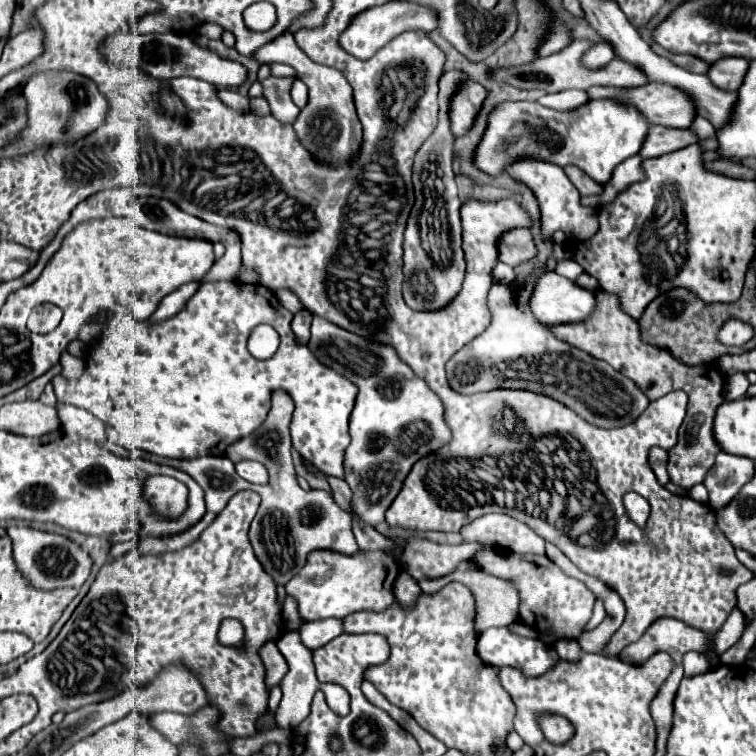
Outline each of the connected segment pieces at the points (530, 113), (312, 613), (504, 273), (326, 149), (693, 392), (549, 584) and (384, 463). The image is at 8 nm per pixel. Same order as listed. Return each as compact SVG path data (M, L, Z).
M589 100L571 112L549 110L537 102L505 102L489 116L489 128L477 148L475 164L479 170L497 176L511 160L533 156L557 166L573 164L597 184L605 184L617 164L639 152L649 126L633 104L621 104L617 100Z
M319 550L309 554L305 566L285 584L285 590L289 596L297 598L299 612L305 620L345 618L359 610L385 610L395 598L391 596L391 588L395 586L397 574L399 564L385 552L359 551L355 556L343 556Z
M502 262L497 263L497 266L495 267L493 274L497 282L504 284L513 282L515 278L514 269Z
M291 30L287 34L281 34L279 40L265 44L255 54L255 60L261 62L261 64L269 64L269 62L289 64L297 70L297 78L303 80L309 86L309 102L301 110L301 114L297 116L293 128L299 136L299 142L309 152L313 152L313 156L317 156L321 162L331 164L331 162L351 160L353 154L357 154L357 150L361 146L363 130L361 130L361 122L355 114L351 84L347 82L343 72L339 72L337 68L321 66L321 64L313 62L311 58L307 58L307 54L301 52L301 48L297 48Z
M605 290L597 292L597 308L593 316L585 322L575 324L561 324L553 326L553 332L557 338L567 340L569 344L585 350L587 354L601 358L609 362L615 370L631 378L649 400L657 400L671 390L687 390L689 406L687 416L683 420L683 426L679 430L679 442L675 448L669 450L669 476L673 484L679 484L683 488L693 488L695 484L705 480L705 474L715 464L715 456L721 450L715 436L713 436L713 418L723 398L723 384L725 376L719 372L715 364L681 364L667 348L657 348L653 344L647 344L641 340L641 330L637 320L631 316L625 316L621 312L617 296L609 296Z
M485 550L481 554L475 556L475 562L487 570L493 576L505 578L515 582L519 594L521 594L521 606L519 606L519 618L523 624L543 632L543 630L551 630L557 636L565 636L565 638L577 638L581 636L583 626L589 622L591 614L593 614L593 604L595 604L595 596L593 592L579 580L569 578L561 572L561 568L557 568L557 564L553 564L547 556L543 556L543 564L539 562L537 556L533 554L499 554L495 550Z
M313 314L309 348L325 366L349 376L351 382L359 386L349 420L351 444L345 452L345 480L353 490L353 510L367 524L379 524L385 520L385 510L399 494L411 466L449 444L451 428L445 424L443 404L437 394L403 364L395 348L351 334L317 314Z

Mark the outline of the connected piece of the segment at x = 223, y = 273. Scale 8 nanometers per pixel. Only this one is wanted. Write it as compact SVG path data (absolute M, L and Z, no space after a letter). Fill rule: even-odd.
M241 243L225 246L223 258L219 258L213 268L205 274L203 282L209 280L233 280L241 268Z

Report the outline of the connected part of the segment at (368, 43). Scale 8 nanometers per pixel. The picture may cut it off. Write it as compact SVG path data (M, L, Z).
M389 2L389 4L383 4L383 6L375 6L375 8L369 8L361 14L357 14L357 18L349 24L349 28L341 34L339 38L339 44L349 52L353 54L355 58L359 60L367 60L371 58L385 42L389 42L391 38L395 38L397 34L405 32L405 30L411 30L411 28L421 28L425 32L433 32L437 30L437 24L439 24L439 18L437 18L437 10L433 8L427 8L427 6L419 6L415 2Z

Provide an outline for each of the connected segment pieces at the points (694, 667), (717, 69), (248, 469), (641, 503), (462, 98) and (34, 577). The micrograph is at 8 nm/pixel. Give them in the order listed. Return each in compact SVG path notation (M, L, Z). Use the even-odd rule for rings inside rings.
M689 652L689 654L683 656L683 668L685 668L685 676L695 676L695 674L701 674L701 672L709 670L711 662L703 654Z
M737 56L721 58L709 68L707 76L721 90L737 90L743 84L745 72L749 70L749 62L751 60L741 60Z
M243 460L235 464L235 470L241 478L245 478L251 484L267 484L269 474L267 468L261 462L253 462L253 460Z
M634 492L625 494L623 502L629 518L639 527L645 527L650 514L649 503L642 496Z
M465 82L459 88L459 92L451 98L451 110L449 110L451 130L455 136L465 136L471 130L487 96L489 90L477 82L469 82L469 84Z
M11 526L9 536L13 540L13 556L23 572L23 576L35 586L43 590L53 590L61 586L71 586L71 588L81 588L83 582L89 578L91 568L93 568L93 558L73 540L53 534L53 532L43 532L35 530L29 526Z

